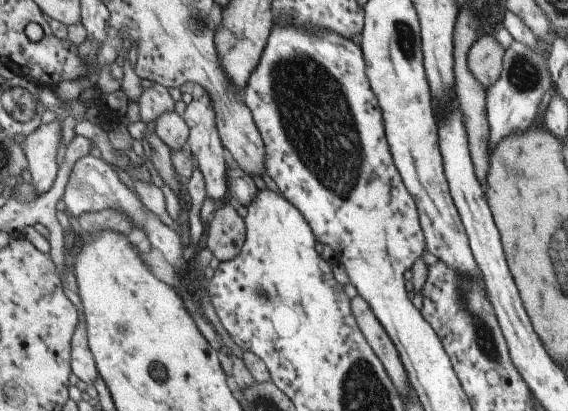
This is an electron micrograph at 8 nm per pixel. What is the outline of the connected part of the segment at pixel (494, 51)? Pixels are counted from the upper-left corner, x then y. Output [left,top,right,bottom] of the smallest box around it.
[466,34,502,92]

